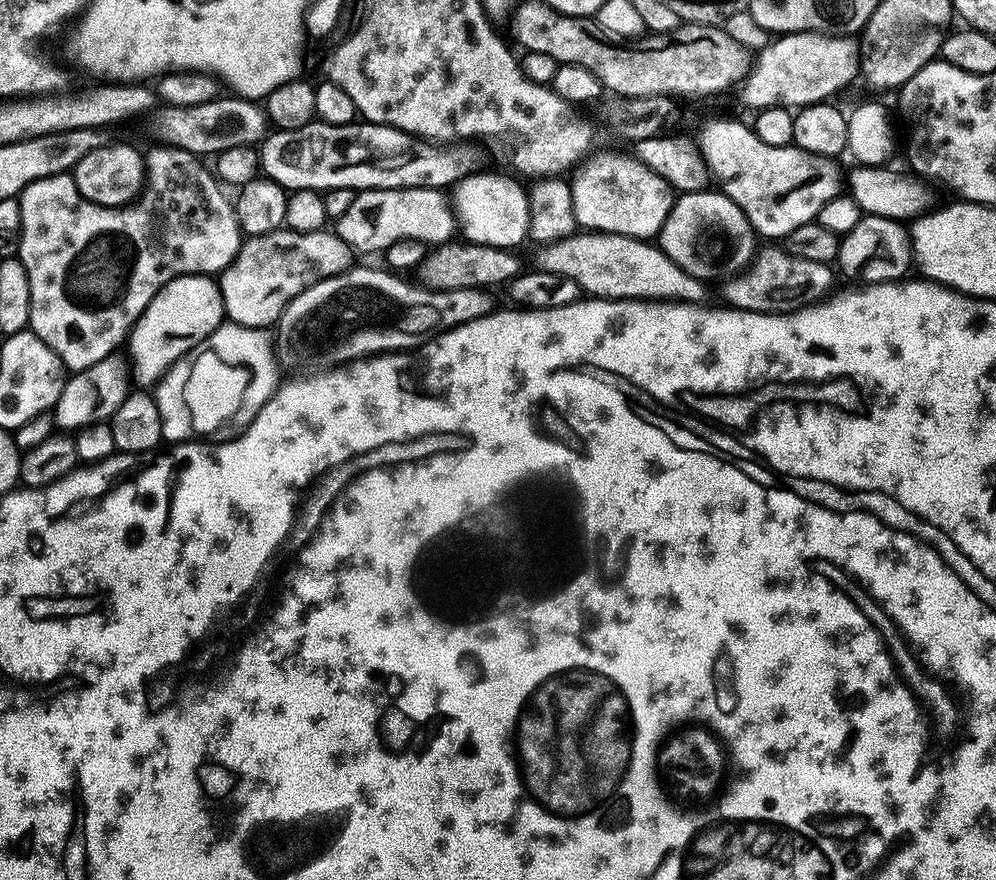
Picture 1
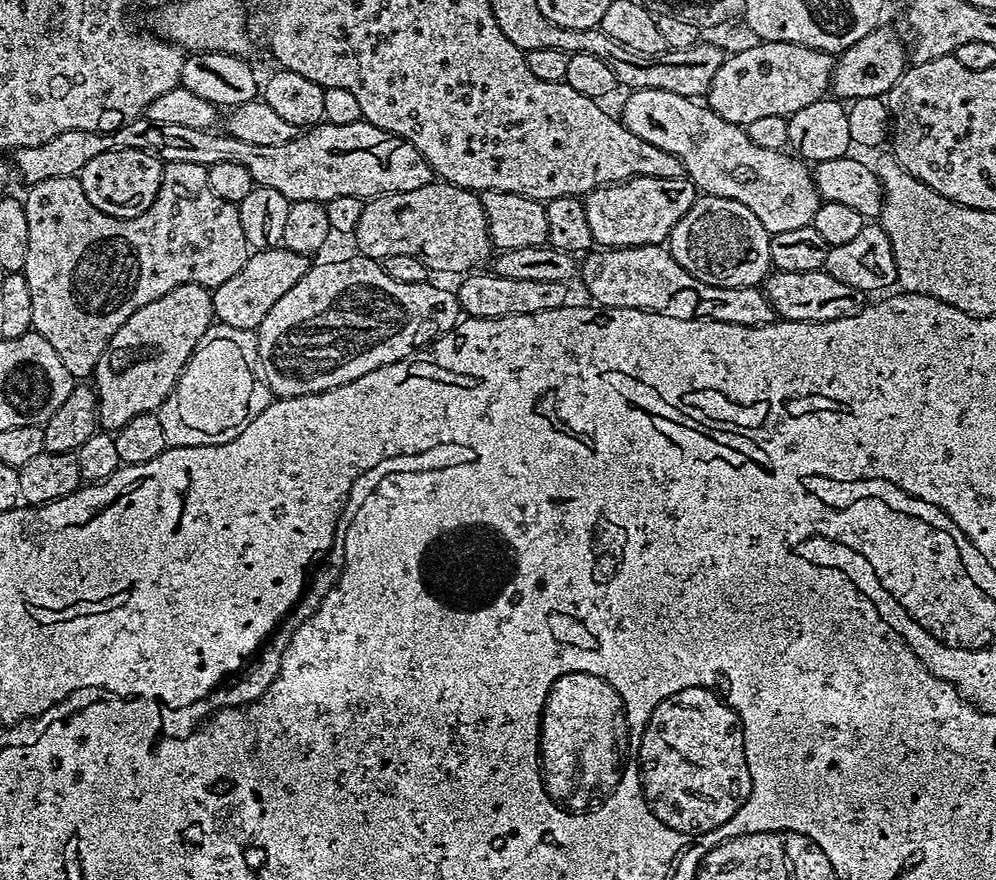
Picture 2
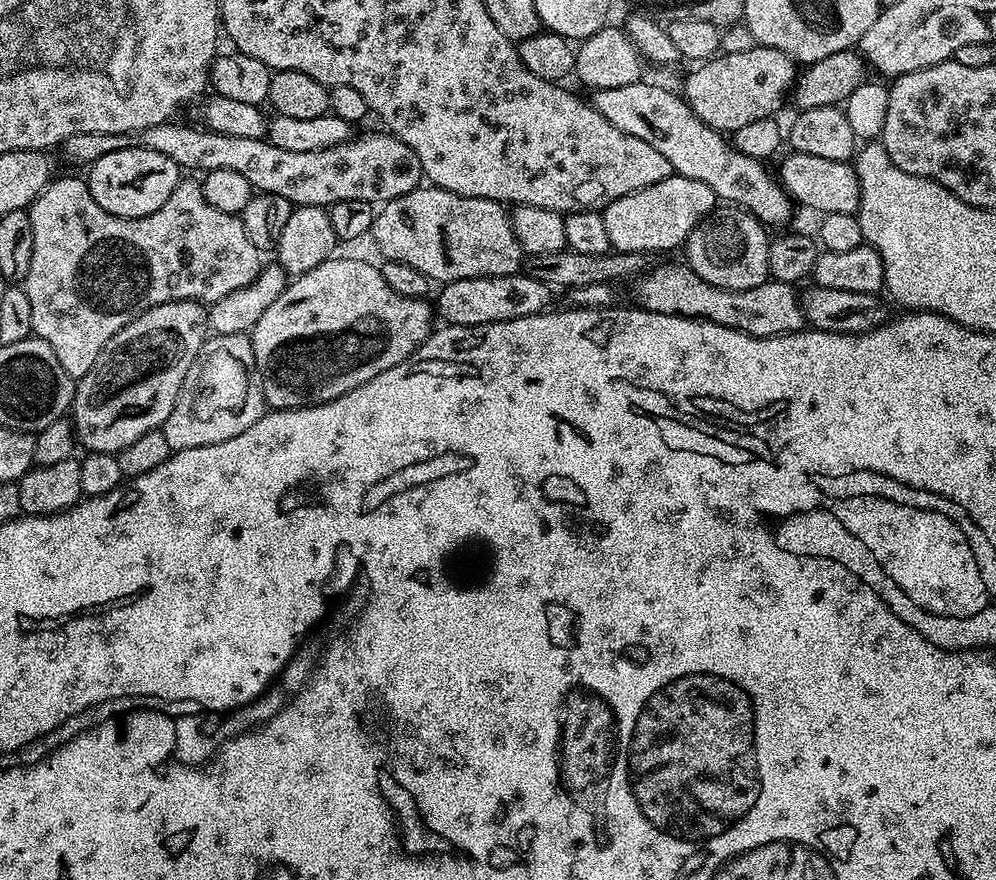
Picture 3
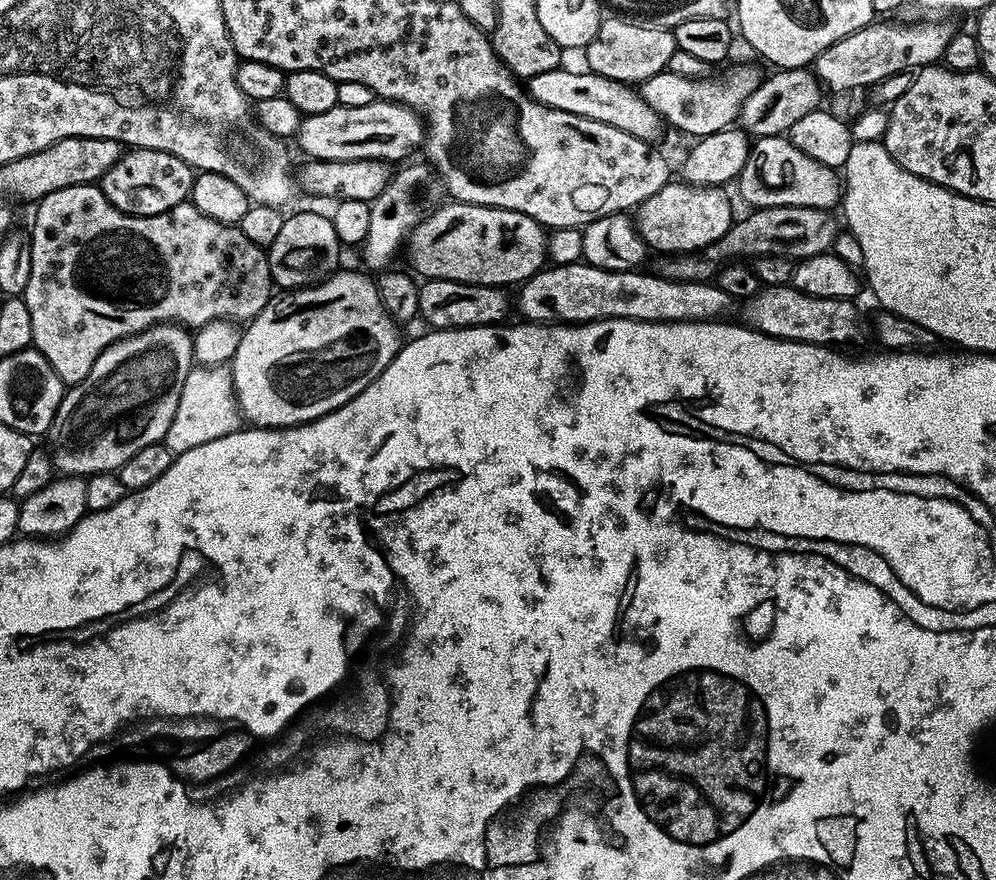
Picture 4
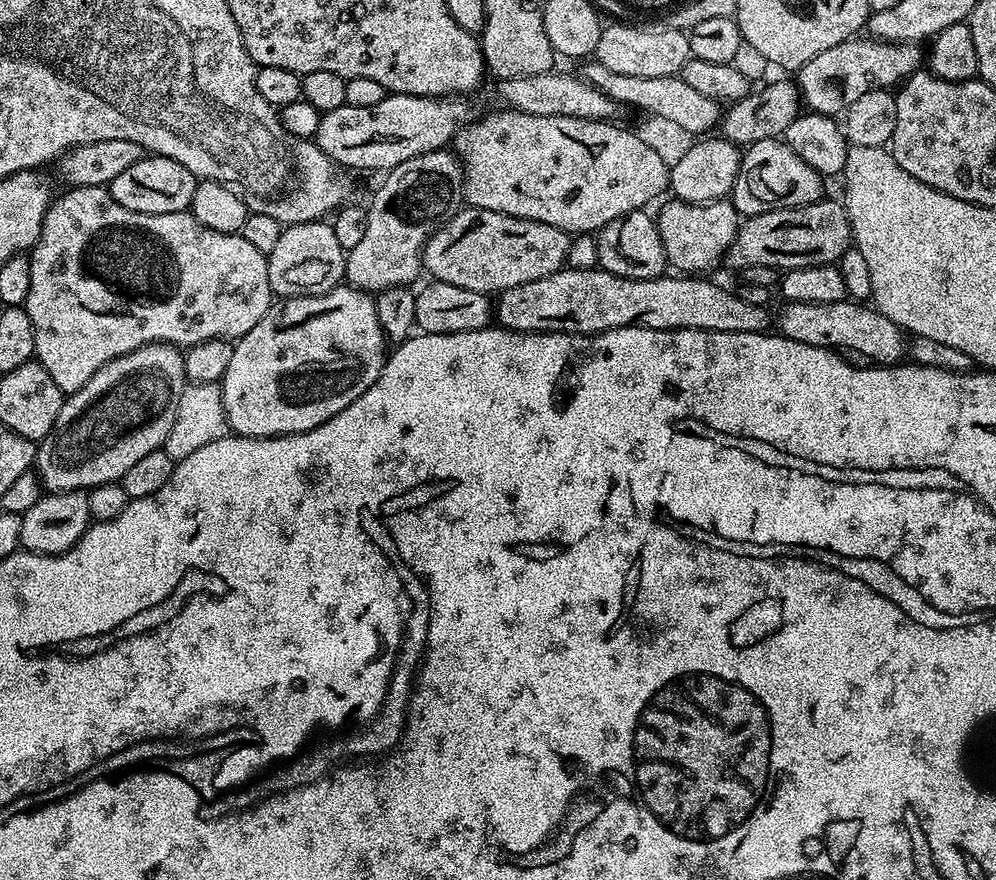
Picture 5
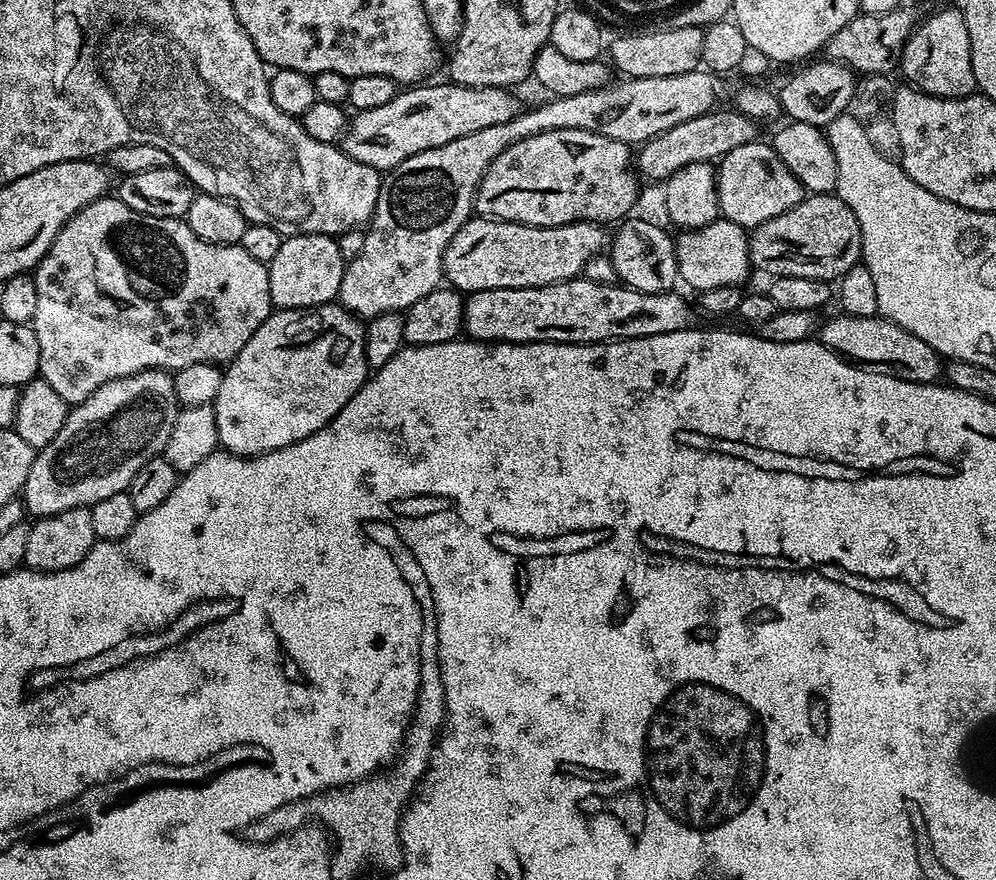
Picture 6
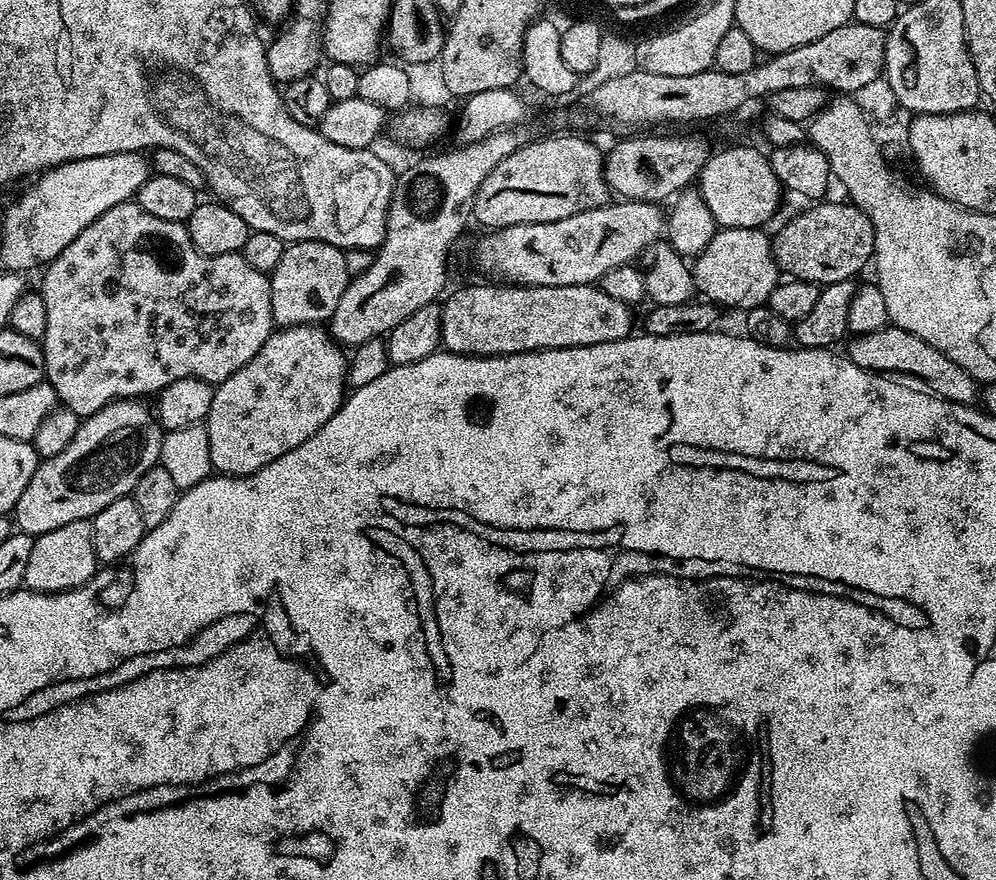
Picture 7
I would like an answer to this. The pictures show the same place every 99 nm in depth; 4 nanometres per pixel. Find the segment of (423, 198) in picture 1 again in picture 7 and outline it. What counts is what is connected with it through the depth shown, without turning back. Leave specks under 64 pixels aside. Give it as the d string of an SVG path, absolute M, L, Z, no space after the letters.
M621 199L558 222L515 224L489 231L476 244L476 264L512 286L582 286L596 284L614 266L633 263L666 232L666 212L660 204Z

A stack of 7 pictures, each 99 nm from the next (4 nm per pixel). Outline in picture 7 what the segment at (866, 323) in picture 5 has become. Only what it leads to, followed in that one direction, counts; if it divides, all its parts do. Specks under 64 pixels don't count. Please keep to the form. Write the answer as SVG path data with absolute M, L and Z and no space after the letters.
M895 326L879 328L861 336L853 335L847 344L848 359L862 366L862 370L890 378L890 382L898 382L898 386L918 390L918 394L934 394L938 398L946 398L950 402L959 404L975 405L977 403L977 380L969 372L962 370L958 362L946 358L942 350L934 350L930 342L922 342L922 338L906 330Z

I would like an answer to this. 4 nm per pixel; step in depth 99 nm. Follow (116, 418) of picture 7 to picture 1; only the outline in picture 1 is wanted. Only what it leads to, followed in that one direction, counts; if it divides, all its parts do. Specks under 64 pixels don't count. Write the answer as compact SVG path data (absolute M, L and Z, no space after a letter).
M179 276L166 282L166 286L154 294L150 306L146 306L144 313L136 319L126 341L131 379L135 383L137 380L140 386L159 384L175 360L198 346L198 342L205 340L225 320L220 286L212 276Z

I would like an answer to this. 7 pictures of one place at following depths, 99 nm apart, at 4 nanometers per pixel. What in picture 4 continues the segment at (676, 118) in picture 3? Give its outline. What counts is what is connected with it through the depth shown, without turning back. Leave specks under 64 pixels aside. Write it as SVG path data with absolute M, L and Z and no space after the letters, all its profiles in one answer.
M559 68L531 77L526 84L528 94L539 104L545 104L548 108L566 110L582 118L606 122L618 130L626 130L626 134L634 134L634 138L645 140L650 145L655 145L656 139L666 131L666 125L659 113L641 98L635 87L619 84L616 80L597 76L596 73L587 70L564 71Z

